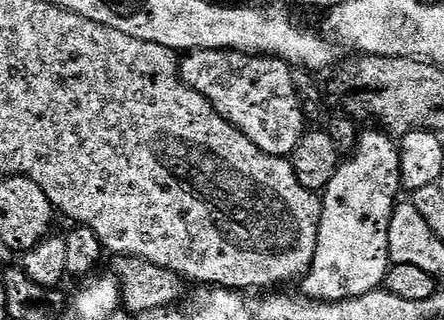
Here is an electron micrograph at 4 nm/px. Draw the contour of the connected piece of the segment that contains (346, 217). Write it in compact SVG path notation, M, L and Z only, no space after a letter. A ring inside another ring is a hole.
M381 130L370 131L374 132L363 131L359 135L356 151L339 163L332 182L328 182L325 192L321 193L322 217L318 227L316 254L312 258L309 272L300 280L301 295L310 300L351 300L369 292L377 292L383 287L386 274L392 267L388 244L389 222L400 196L398 183L401 185L404 180L401 154L399 145L387 133Z

